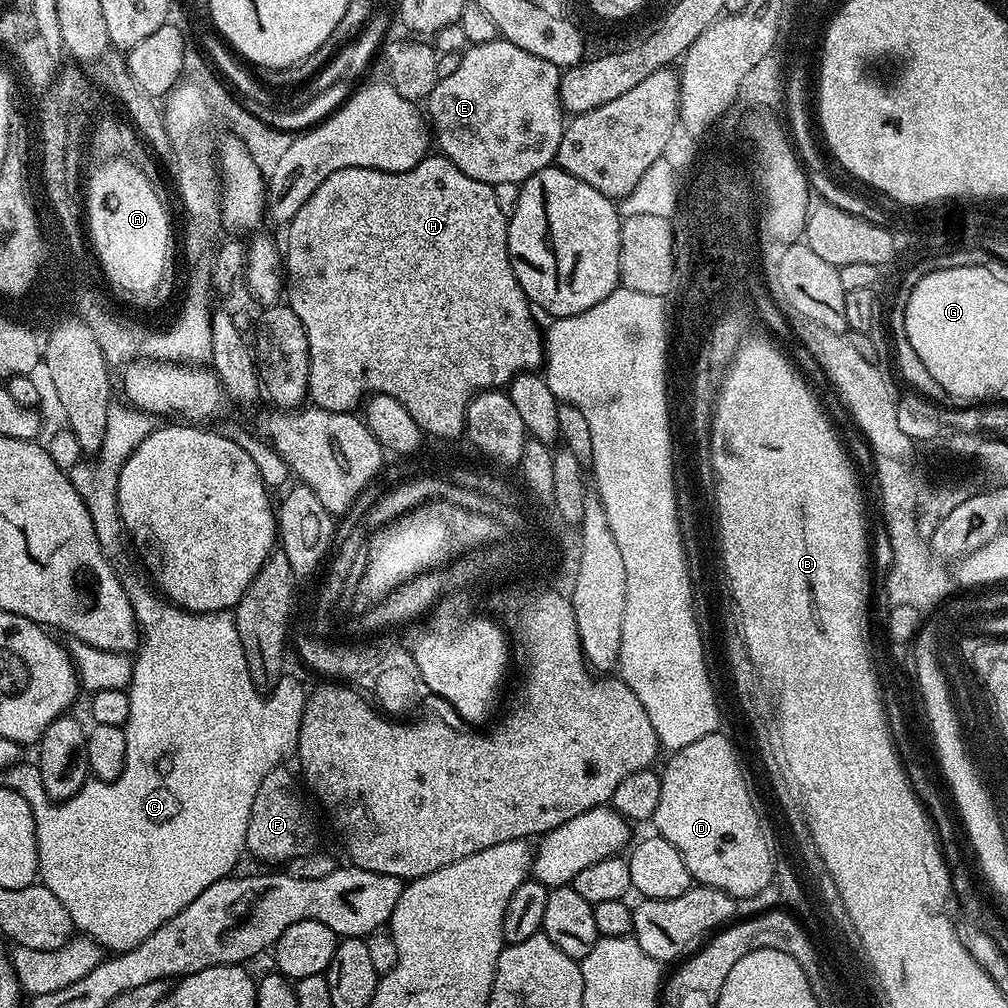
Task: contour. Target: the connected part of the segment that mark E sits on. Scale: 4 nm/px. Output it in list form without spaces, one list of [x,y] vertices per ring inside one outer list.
[[[503,38],[464,48],[458,70],[454,70],[450,78],[439,78],[426,99],[426,116],[435,143],[436,140],[440,143],[439,151],[454,162],[462,174],[470,174],[470,178],[478,178],[478,182],[493,186],[523,184],[538,174],[538,170],[549,167],[558,154],[566,123],[566,113],[560,104],[561,75],[561,69]]]

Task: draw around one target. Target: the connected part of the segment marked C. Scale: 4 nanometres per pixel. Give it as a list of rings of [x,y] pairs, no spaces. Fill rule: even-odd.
[[[118,402],[113,403],[107,412],[103,444],[96,454],[96,459],[92,460],[94,461],[93,464],[80,462],[70,468],[68,473],[71,484],[78,490],[79,496],[83,498],[84,505],[90,512],[95,533],[98,535],[99,546],[102,547],[102,554],[105,555],[107,562],[114,570],[115,577],[127,587],[130,606],[134,606],[136,623],[142,629],[140,646],[132,660],[132,681],[126,689],[128,693],[128,721],[122,726],[126,734],[124,769],[116,780],[89,778],[76,794],[65,800],[57,801],[51,800],[42,786],[39,763],[27,764],[26,762],[19,768],[11,769],[7,773],[9,776],[6,780],[7,787],[13,788],[18,794],[22,794],[22,798],[26,798],[26,802],[34,814],[38,862],[40,863],[39,883],[48,888],[50,894],[54,894],[54,898],[58,898],[58,902],[62,902],[62,906],[66,906],[66,914],[70,914],[73,929],[77,933],[87,936],[89,940],[95,940],[101,948],[112,954],[119,954],[138,946],[146,938],[150,938],[150,934],[154,934],[154,930],[158,930],[158,926],[162,926],[167,920],[174,918],[174,914],[178,914],[183,908],[190,906],[190,902],[194,902],[194,898],[198,898],[198,894],[202,894],[202,890],[206,890],[206,886],[214,886],[214,882],[233,875],[235,868],[232,867],[239,862],[240,855],[245,855],[246,852],[244,846],[246,826],[250,822],[250,806],[254,806],[254,794],[258,794],[258,786],[262,786],[262,778],[266,778],[266,774],[270,774],[270,770],[281,767],[285,763],[284,759],[291,752],[293,755],[297,751],[300,743],[300,723],[302,722],[304,707],[308,701],[308,692],[306,688],[300,685],[299,678],[287,676],[287,674],[281,675],[276,680],[274,687],[271,689],[273,691],[272,696],[263,696],[264,692],[257,687],[255,681],[251,678],[250,670],[247,669],[246,654],[243,653],[242,641],[238,636],[238,630],[235,628],[235,618],[231,611],[201,612],[199,614],[187,612],[185,608],[177,608],[175,603],[169,602],[159,595],[154,596],[139,581],[140,576],[136,572],[134,560],[126,554],[128,542],[124,533],[123,521],[120,519],[116,492],[122,466],[125,465],[133,450],[152,431],[156,430],[158,420],[153,413],[141,412],[140,409],[131,408],[126,404],[121,405],[118,405]]]

